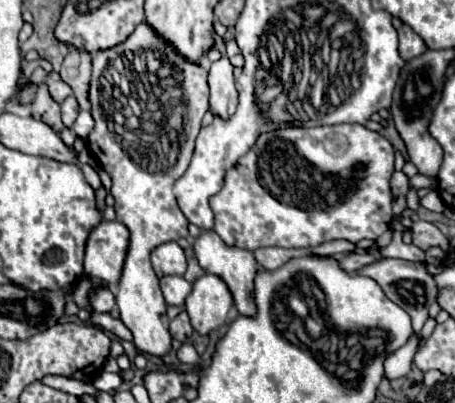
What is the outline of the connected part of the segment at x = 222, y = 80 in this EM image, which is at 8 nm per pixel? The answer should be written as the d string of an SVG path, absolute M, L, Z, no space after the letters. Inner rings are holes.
M227 56L211 64L209 88L211 88L211 96L209 96L211 114L225 118L225 120L227 116L233 116L237 102L239 102L239 94L237 94L235 80L233 80L233 66L227 60Z

